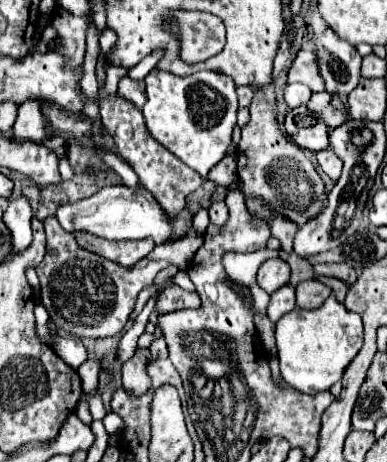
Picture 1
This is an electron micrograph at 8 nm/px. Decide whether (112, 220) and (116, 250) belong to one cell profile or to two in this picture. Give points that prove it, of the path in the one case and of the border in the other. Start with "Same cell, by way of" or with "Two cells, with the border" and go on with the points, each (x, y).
Two cells, with the border (74, 234), (76, 231), (90, 232), (92, 235), (116, 241), (152, 238), (157, 246)

